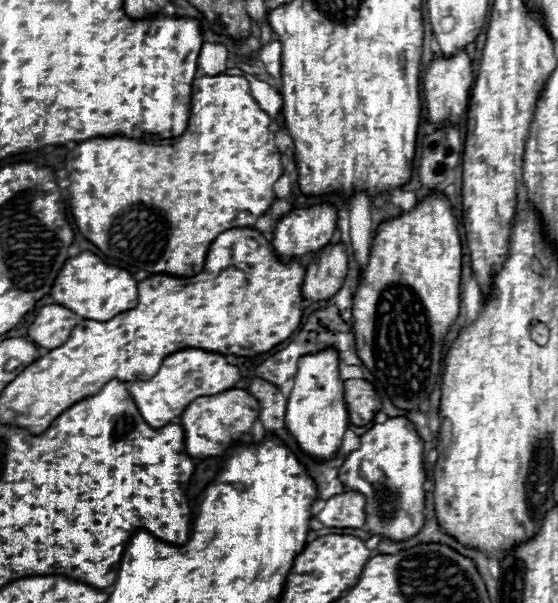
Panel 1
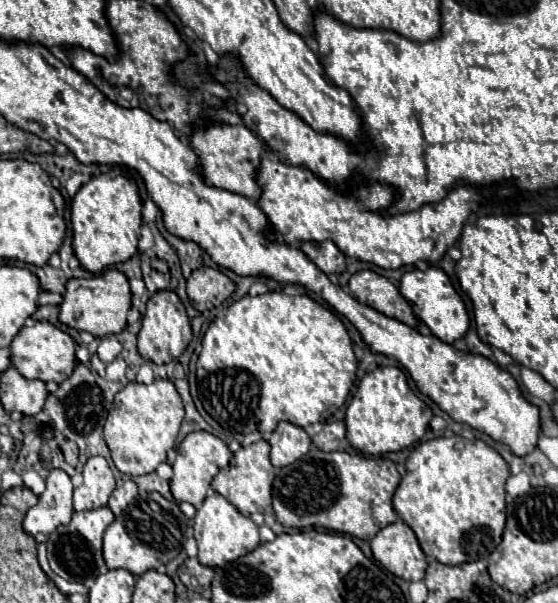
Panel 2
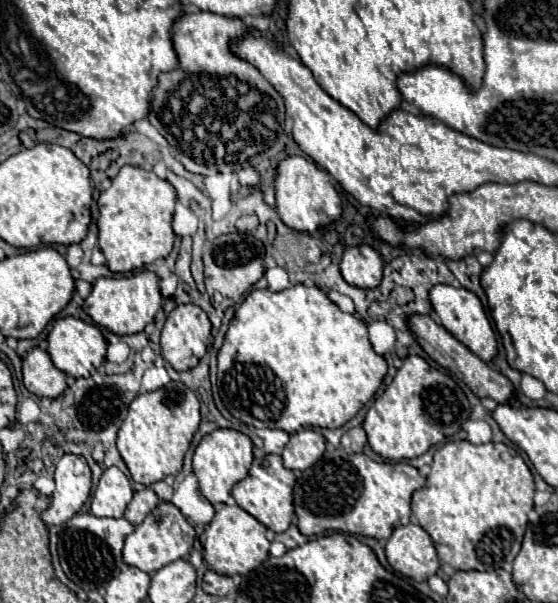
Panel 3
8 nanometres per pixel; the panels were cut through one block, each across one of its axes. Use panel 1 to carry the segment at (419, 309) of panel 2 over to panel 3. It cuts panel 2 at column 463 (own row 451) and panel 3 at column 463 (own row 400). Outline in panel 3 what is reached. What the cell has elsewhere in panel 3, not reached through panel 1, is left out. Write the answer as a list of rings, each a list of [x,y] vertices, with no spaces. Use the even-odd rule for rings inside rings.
[[[436,284],[430,290],[430,302],[432,302],[432,308],[438,314],[442,326],[456,340],[460,340],[466,348],[470,348],[480,360],[492,362],[492,358],[496,356],[496,350],[498,350],[496,334],[494,334],[494,330],[490,326],[490,320],[488,320],[484,308],[482,308],[480,298],[474,292],[470,292],[466,288],[454,288],[450,284]]]

